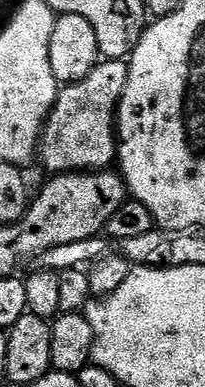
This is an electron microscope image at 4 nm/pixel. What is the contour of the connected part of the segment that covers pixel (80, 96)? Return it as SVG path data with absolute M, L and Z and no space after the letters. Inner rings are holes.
M102 59L84 79L59 88L40 142L40 161L42 157L47 174L106 171L115 164L118 155L116 118L124 87L128 87L127 62Z

